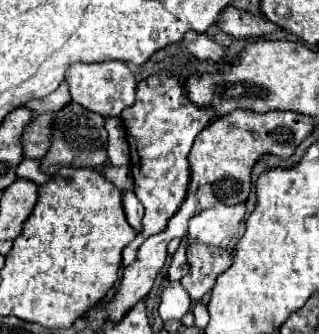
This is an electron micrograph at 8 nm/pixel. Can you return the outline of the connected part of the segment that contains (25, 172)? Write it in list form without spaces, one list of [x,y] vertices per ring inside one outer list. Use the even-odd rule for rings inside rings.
[[[25,158],[19,162],[19,168],[17,168],[17,176],[19,178],[27,178],[27,180],[33,180],[35,184],[45,184],[51,176],[39,172],[39,166],[37,166],[37,160],[31,160],[31,158]]]

